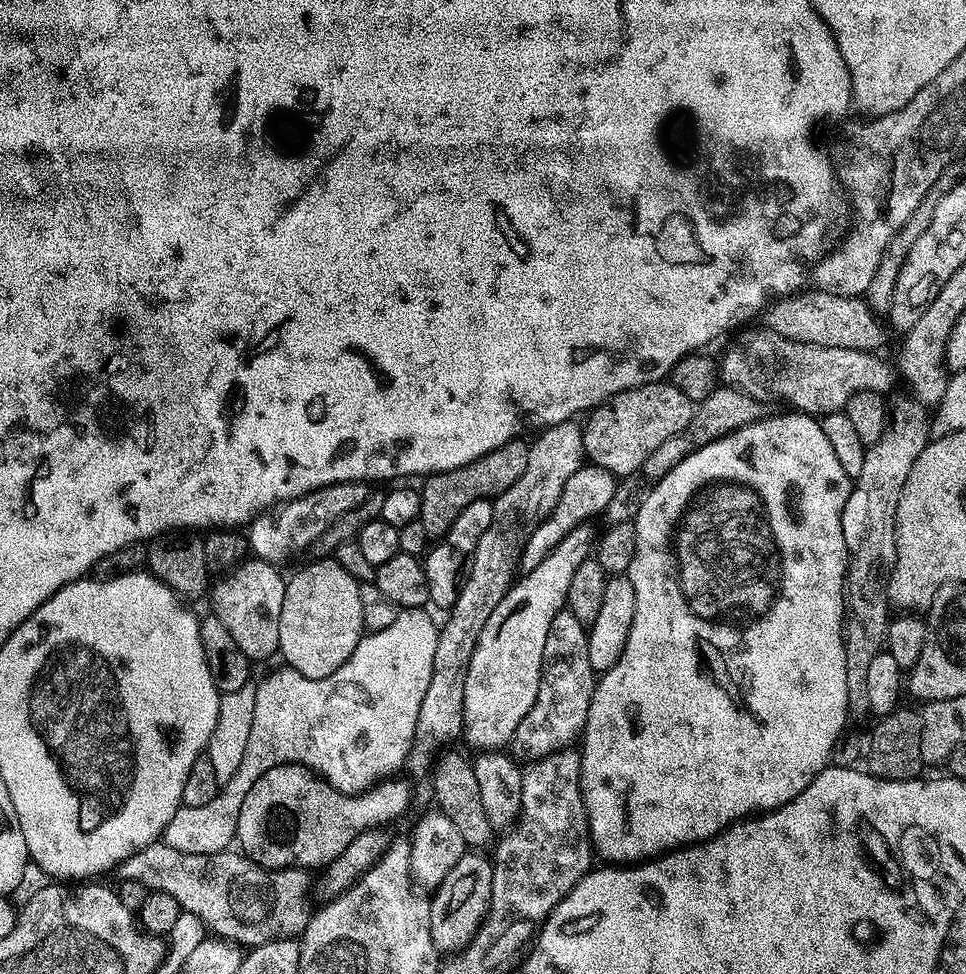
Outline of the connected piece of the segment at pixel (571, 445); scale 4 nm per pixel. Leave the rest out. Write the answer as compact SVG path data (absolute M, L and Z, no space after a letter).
M576 422L566 424L553 424L539 433L536 441L531 441L526 458L526 470L510 490L506 490L501 496L492 500L492 517L490 526L482 538L478 538L478 546L474 550L464 583L460 586L460 593L454 602L454 606L447 613L448 621L439 629L440 637L438 646L434 650L434 670L430 674L430 686L426 686L426 698L422 698L422 706L418 710L418 722L416 723L415 751L428 752L441 740L444 746L450 740L460 740L464 730L464 695L466 694L466 672L470 666L470 658L474 654L474 646L478 646L478 634L482 634L482 626L486 626L486 618L494 614L494 606L502 602L509 588L514 583L514 575L518 570L520 554L524 549L524 543L534 534L536 527L543 522L554 510L558 498L562 498L562 486L582 466L585 459L584 433L581 425Z

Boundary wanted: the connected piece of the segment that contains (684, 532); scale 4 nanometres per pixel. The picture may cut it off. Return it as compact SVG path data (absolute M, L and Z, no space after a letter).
M788 410L785 416L768 416L757 418L753 424L747 424L741 428L736 428L733 432L726 434L702 446L695 448L688 456L682 458L674 465L666 475L659 477L656 484L644 496L640 508L635 509L634 523L636 526L636 553L634 562L630 562L627 570L627 578L634 586L634 622L630 626L630 638L626 642L626 650L622 650L622 658L614 667L603 673L597 679L596 689L590 702L588 717L584 723L582 741L582 770L580 771L580 785L583 788L584 805L588 814L588 824L592 830L592 847L595 855L600 856L601 861L611 862L613 865L622 866L626 863L639 863L651 860L658 856L663 856L666 852L675 852L677 848L685 847L689 844L698 844L709 840L711 836L716 836L729 824L737 823L753 814L763 814L774 808L781 808L786 802L798 798L806 786L823 768L829 767L834 750L834 742L840 737L840 733L845 731L844 724L850 717L848 706L848 691L846 690L846 650L844 649L844 590L848 579L848 547L844 544L842 534L842 510L846 506L846 498L852 493L854 483L853 477L842 470L838 458L834 454L830 442L826 439L826 434L822 434L822 426L819 419L815 416L806 416L803 412Z

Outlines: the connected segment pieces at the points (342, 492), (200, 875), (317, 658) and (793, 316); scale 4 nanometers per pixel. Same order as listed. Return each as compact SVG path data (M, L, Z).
M351 480L322 486L293 500L277 503L267 512L253 517L247 525L246 539L251 555L257 560L265 560L268 564L284 566L287 560L295 558L296 552L303 548L311 549L322 538L322 534L326 534L326 530L330 530L330 526L334 526L334 522L338 522L342 514L346 514L346 510L354 510L354 506L365 500L369 491L367 483Z
M157 842L122 861L118 872L120 880L142 882L149 893L174 898L183 911L197 915L204 927L217 937L233 940L241 946L299 937L314 913L314 905L308 897L312 884L305 869L267 869L236 850L186 854Z
M330 556L300 569L287 579L279 619L279 655L287 667L317 680L334 674L354 652L364 635L361 583Z
M819 290L808 291L777 301L767 311L767 327L773 328L786 338L810 342L814 346L873 354L881 351L879 348L888 340L887 334L884 333L885 321L873 311L867 299L859 296L835 296Z

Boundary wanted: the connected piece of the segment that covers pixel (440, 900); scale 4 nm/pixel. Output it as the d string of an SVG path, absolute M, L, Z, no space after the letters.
M468 850L446 874L441 884L434 888L430 906L430 928L437 949L451 954L472 940L486 918L492 897L492 861L480 850Z

